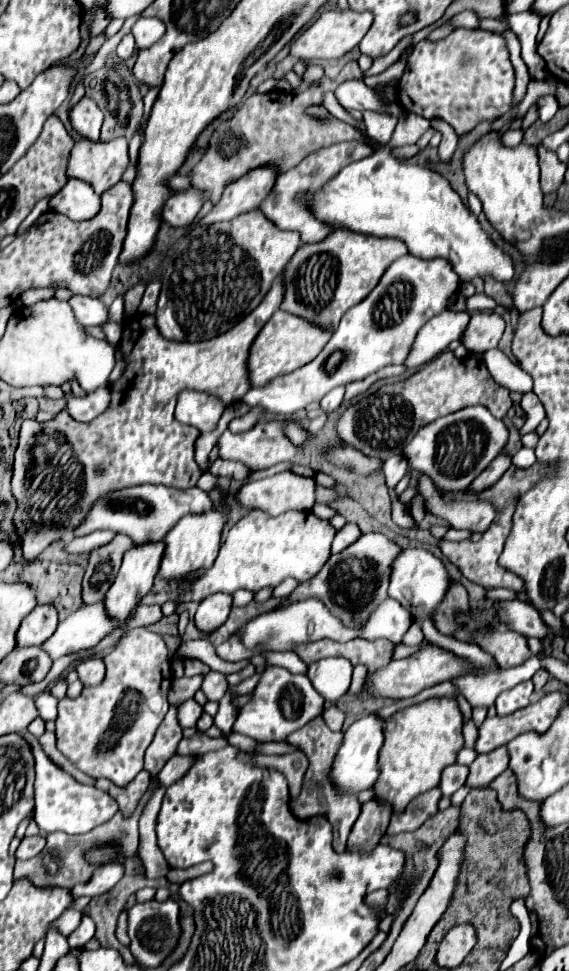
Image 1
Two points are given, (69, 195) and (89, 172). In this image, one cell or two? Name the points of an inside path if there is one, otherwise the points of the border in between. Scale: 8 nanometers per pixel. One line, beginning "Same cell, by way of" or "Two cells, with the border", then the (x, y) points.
Two cells, with the border (69, 179), (83, 180), (85, 183), (88, 183), (90, 184), (90, 186), (93, 186), (93, 191), (96, 192), (98, 196), (101, 196)

